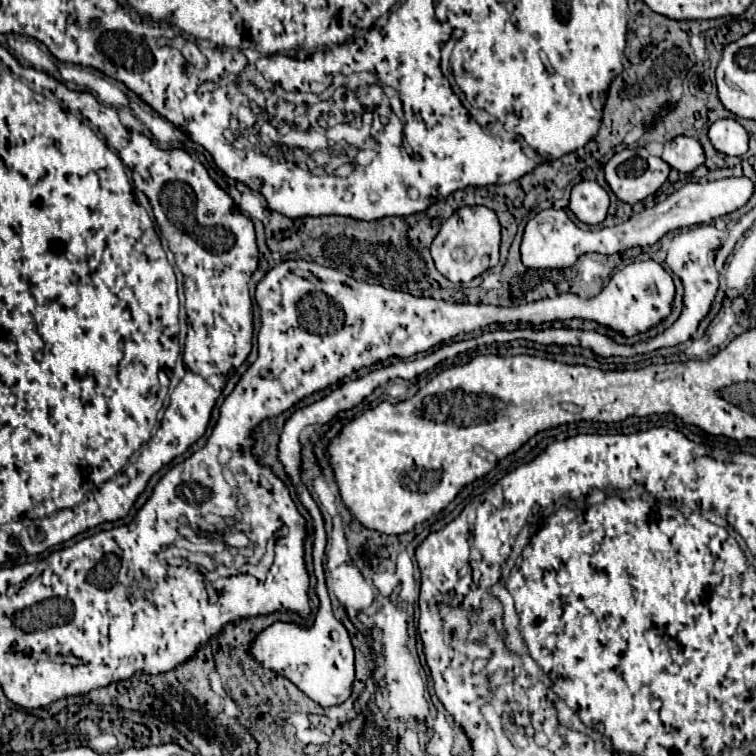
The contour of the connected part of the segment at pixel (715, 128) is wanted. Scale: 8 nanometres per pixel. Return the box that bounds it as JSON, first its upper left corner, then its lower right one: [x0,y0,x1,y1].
[708,118,748,156]

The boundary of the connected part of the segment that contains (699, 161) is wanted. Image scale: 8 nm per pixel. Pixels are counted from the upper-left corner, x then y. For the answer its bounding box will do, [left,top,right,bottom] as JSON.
[662,136,706,174]

